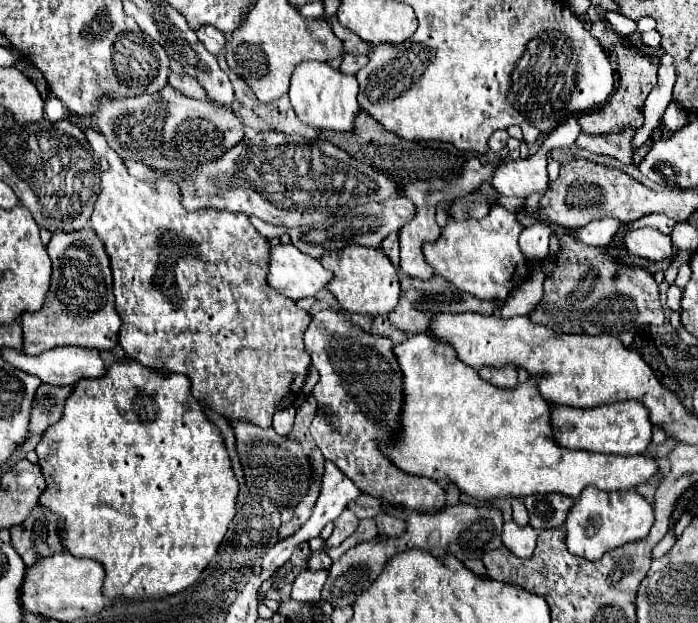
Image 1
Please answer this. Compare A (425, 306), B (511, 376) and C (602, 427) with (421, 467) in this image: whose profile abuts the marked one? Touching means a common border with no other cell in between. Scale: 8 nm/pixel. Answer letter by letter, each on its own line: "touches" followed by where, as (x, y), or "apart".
A: touches (418, 332)
B: touches (493, 384)
C: touches (585, 449)

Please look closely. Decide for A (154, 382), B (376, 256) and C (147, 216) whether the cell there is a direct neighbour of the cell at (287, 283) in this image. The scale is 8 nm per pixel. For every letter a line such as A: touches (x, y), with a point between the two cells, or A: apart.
A: apart
B: touches (329, 270)
C: touches (270, 284)

